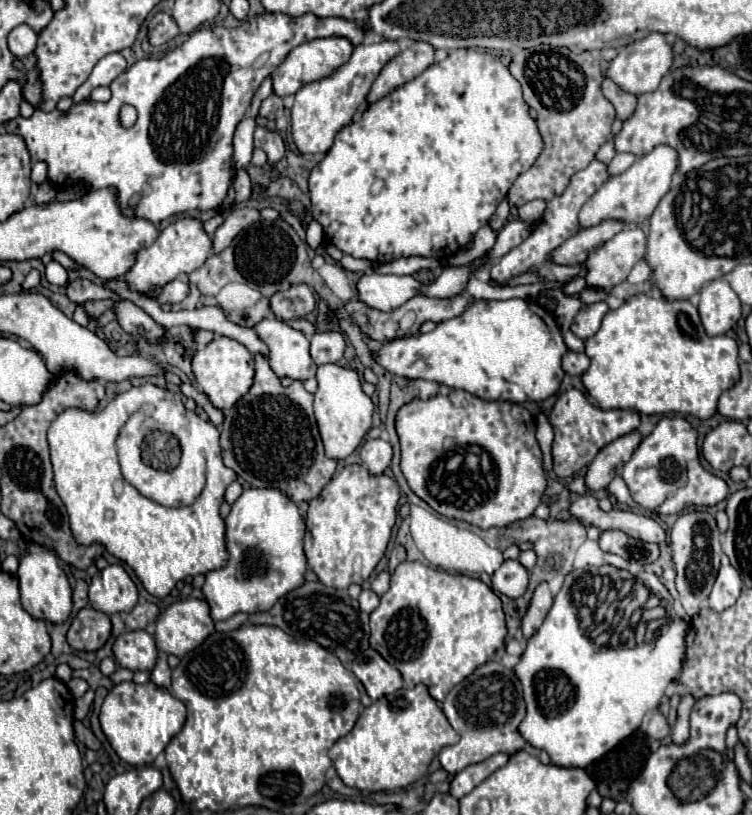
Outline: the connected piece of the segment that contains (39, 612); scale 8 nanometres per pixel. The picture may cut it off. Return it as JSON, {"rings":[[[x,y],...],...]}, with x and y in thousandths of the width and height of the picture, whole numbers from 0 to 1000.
{"rings":[[[39,665],[39,677],[25,690],[23,709],[25,709],[25,724],[28,724],[28,741],[44,758],[60,761],[68,766],[84,766],[92,758],[97,746],[94,719],[92,719],[89,704],[76,692],[76,682],[70,680],[70,675],[55,675],[55,670],[44,670]]]}

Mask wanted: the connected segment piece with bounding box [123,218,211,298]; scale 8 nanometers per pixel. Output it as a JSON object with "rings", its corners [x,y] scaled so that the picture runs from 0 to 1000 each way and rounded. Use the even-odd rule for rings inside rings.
{"rings":[[[238,267],[233,275],[225,275],[201,302],[188,304],[180,312],[180,321],[166,334],[164,344],[169,346],[172,356],[206,366],[222,346],[233,344],[238,336],[251,336],[262,331],[275,319],[278,312],[281,312],[281,292],[270,285],[270,275],[259,267]]]}

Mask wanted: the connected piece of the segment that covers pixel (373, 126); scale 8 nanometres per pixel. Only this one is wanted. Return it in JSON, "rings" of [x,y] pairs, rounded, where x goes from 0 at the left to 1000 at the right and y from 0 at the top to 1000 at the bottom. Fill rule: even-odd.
{"rings":[[[600,61],[589,76],[570,81],[560,93],[555,93],[547,101],[541,101],[539,106],[528,108],[509,123],[493,128],[475,150],[467,150],[445,167],[440,184],[416,206],[414,218],[411,218],[414,263],[430,277],[432,292],[440,299],[445,299],[456,312],[467,312],[472,317],[485,317],[491,321],[504,321],[504,324],[517,321],[515,317],[525,319],[525,317],[536,317],[536,314],[597,317],[613,302],[621,302],[624,297],[629,297],[629,290],[634,287],[634,282],[640,277],[645,277],[650,272],[661,250],[674,240],[674,233],[680,231],[685,218],[714,196],[714,189],[719,189],[719,179],[722,179],[722,174],[719,174],[711,147],[703,142],[703,130],[698,128],[695,115],[693,115],[693,103],[677,91],[674,81],[669,81],[658,66],[634,64],[634,61]],[[499,223],[507,226],[504,236],[496,236]]]}

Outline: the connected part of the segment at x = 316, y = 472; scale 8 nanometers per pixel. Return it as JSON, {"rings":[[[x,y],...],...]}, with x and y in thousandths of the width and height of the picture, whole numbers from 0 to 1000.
{"rings":[[[347,434],[339,437],[339,469],[334,479],[297,508],[297,567],[334,596],[368,599],[390,616],[411,616],[424,609],[430,596],[445,582],[448,564],[432,560],[416,510],[416,483],[411,483],[400,469],[390,469],[384,476],[376,476],[355,439]]]}

